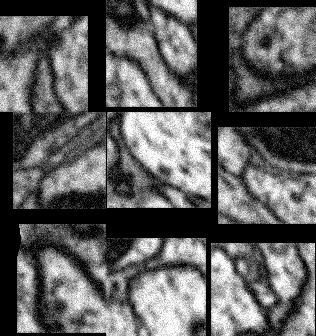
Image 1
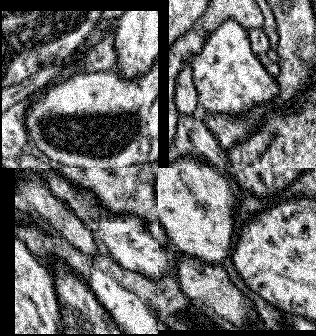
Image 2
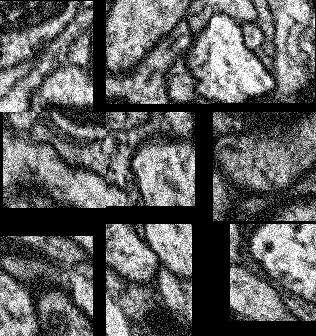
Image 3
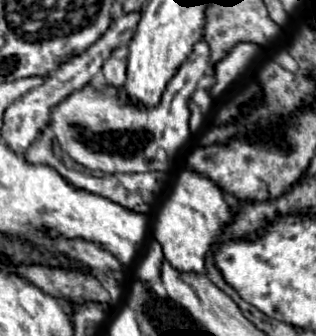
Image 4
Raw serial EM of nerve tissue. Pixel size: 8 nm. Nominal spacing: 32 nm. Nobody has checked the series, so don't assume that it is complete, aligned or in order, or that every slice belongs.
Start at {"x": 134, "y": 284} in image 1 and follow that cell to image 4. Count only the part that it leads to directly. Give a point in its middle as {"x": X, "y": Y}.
{"x": 180, "y": 210}

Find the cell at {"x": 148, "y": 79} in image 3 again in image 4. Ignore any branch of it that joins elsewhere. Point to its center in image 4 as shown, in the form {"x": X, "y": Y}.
{"x": 106, "y": 134}

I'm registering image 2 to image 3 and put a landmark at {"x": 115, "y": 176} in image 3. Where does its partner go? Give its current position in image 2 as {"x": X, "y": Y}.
{"x": 137, "y": 201}

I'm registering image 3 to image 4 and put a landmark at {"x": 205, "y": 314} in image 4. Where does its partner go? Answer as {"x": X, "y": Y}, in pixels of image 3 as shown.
{"x": 253, "y": 309}

